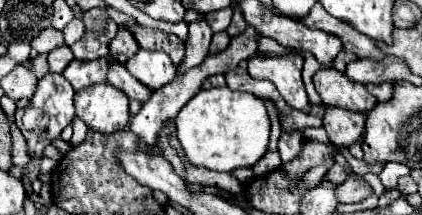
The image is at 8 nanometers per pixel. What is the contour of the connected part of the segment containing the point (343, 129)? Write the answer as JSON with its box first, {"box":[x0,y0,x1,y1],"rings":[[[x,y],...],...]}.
{"box":[324,106,364,148],"rings":[[[326,106],[324,114],[324,128],[328,132],[330,142],[336,148],[348,148],[356,140],[360,140],[364,132],[364,114],[362,112],[352,112],[336,106]]]}

